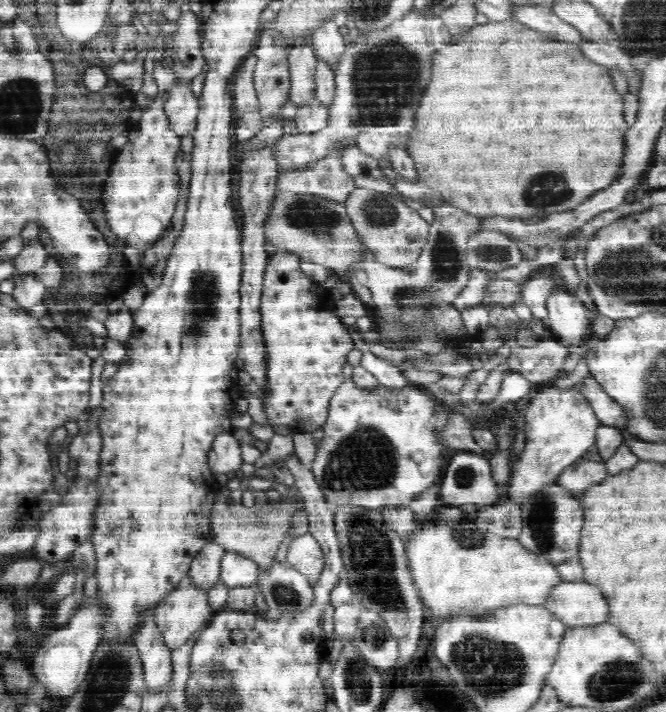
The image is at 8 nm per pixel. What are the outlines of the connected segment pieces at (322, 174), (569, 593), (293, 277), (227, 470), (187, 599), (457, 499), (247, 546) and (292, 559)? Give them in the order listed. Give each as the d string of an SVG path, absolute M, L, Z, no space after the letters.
M336 140L326 156L312 162L304 169L279 176L277 188L324 196L328 200L344 203L355 187L354 178L344 170L342 154L351 146L343 140Z
M561 581L553 585L542 606L568 628L606 622L608 612L600 592L584 581Z
M277 249L277 254L269 257L263 276L259 310L268 350L268 382L271 390L265 407L274 424L289 426L292 432L312 433L324 426L332 397L336 389L347 380L342 374L342 368L347 364L348 352L354 350L354 340L338 316L336 294L313 283L300 269L301 260L294 253Z
M224 433L215 438L209 452L209 467L216 474L226 474L230 477L236 470L242 468L244 460L240 451L240 442L233 433Z
M187 578L153 613L163 642L174 650L184 646L194 632L200 631L212 617L213 611L206 601L206 592L199 592Z
M455 451L449 454L445 460L444 476L440 480L440 500L444 505L460 507L467 503L472 503L482 509L489 505L497 504L503 500L503 493L498 490L496 483L492 481L490 474L490 462L483 455L472 451Z
M218 497L213 506L213 512L210 516L209 523L211 535L213 536L213 543L218 544L225 551L233 551L238 555L248 557L250 560L257 563L257 566L260 569L264 569L273 561L285 533L290 531L291 517L295 512L293 504L294 500L291 497L290 500L285 500L280 504L267 503L264 506L254 505L253 507L248 508L242 504L228 504L224 497Z
M309 533L293 538L286 560L311 586L318 583L324 569L323 553Z

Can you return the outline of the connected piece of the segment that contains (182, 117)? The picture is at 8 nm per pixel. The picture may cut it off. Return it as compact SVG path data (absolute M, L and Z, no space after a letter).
M172 84L164 104L164 114L168 119L168 129L174 136L182 142L190 140L199 114L199 103L190 86Z

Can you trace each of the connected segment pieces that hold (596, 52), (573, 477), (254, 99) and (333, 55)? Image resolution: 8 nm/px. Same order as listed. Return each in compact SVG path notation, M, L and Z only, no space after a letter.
M579 38L574 44L592 62L605 67L622 66L626 68L627 75L630 76L631 80L631 93L637 95L640 84L640 71L632 65L633 58L630 58L630 54L620 50L615 40L592 41Z
M580 458L564 468L555 484L564 487L568 495L572 495L579 502L587 488L604 482L606 478L608 478L608 471L604 463Z
M252 52L235 77L233 89L233 104L236 111L256 111L260 108L260 99L256 91L256 82L254 74L258 58Z
M334 21L327 24L322 31L316 32L315 39L312 40L316 59L329 66L335 76L338 76L338 66L342 62L342 56L346 54L347 46L346 39L339 33L339 26Z

